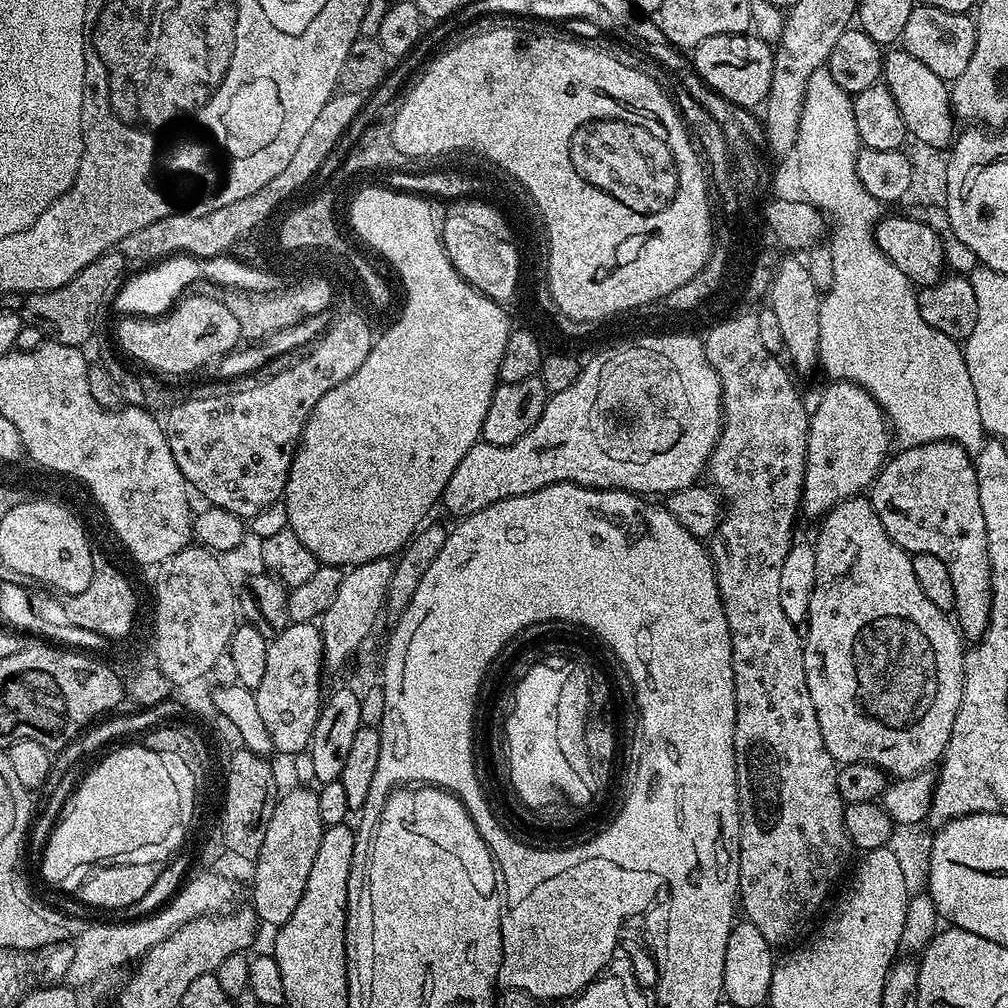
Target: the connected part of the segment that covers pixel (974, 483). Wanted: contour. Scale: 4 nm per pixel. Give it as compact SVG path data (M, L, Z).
M953 440L926 442L922 446L900 448L881 468L872 481L870 499L878 522L886 526L886 534L908 553L934 554L948 564L954 582L954 623L963 639L979 640L990 618L990 554L986 554L986 522L978 502L978 478L973 457Z

